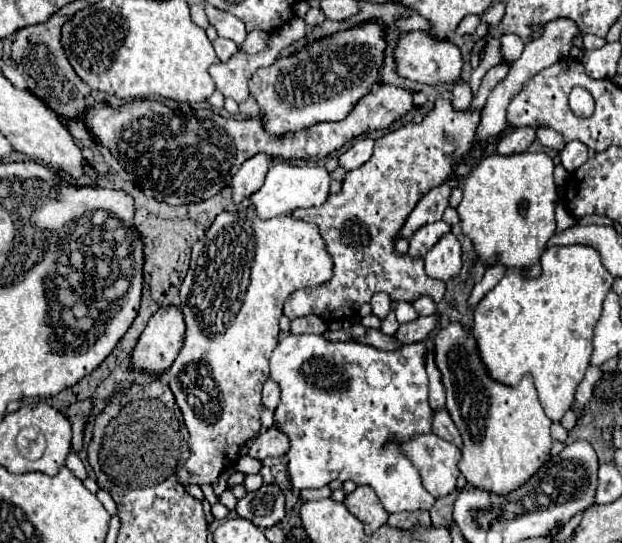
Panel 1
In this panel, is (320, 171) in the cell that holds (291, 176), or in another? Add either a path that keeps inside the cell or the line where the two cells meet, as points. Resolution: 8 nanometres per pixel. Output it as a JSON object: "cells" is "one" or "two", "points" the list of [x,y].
{"cells":"one","points":[[305,175]]}

